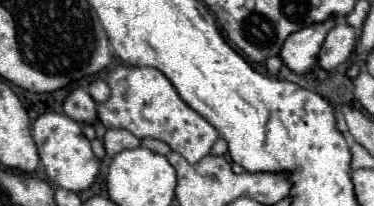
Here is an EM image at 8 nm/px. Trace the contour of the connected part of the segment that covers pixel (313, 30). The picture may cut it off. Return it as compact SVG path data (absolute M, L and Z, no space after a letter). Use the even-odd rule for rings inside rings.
M328 17L322 23L308 25L298 33L292 33L280 51L280 59L296 73L310 71L316 65L316 55L326 39L326 33L336 25L336 17Z

